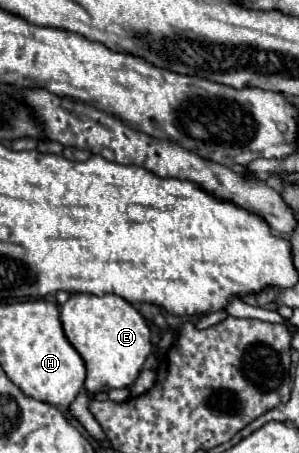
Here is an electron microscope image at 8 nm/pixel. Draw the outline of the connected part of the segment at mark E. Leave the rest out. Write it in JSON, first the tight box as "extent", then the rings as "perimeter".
{"extent":[60,294,152,394],"perimeter":[[[72,294],[60,308],[60,320],[66,338],[86,362],[84,388],[90,394],[132,386],[146,358],[152,354],[152,334],[146,320],[130,302],[116,294]]]}

